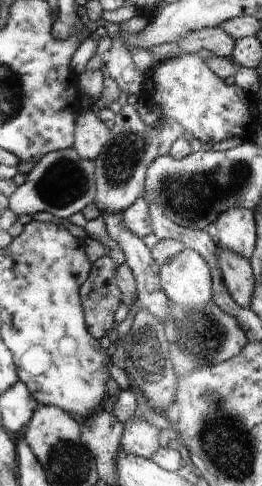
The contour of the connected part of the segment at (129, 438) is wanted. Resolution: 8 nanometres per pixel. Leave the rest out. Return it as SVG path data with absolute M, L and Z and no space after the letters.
M136 416L129 422L125 422L120 442L121 449L133 456L151 459L159 450L157 428L150 423L139 422L141 419L142 416Z

